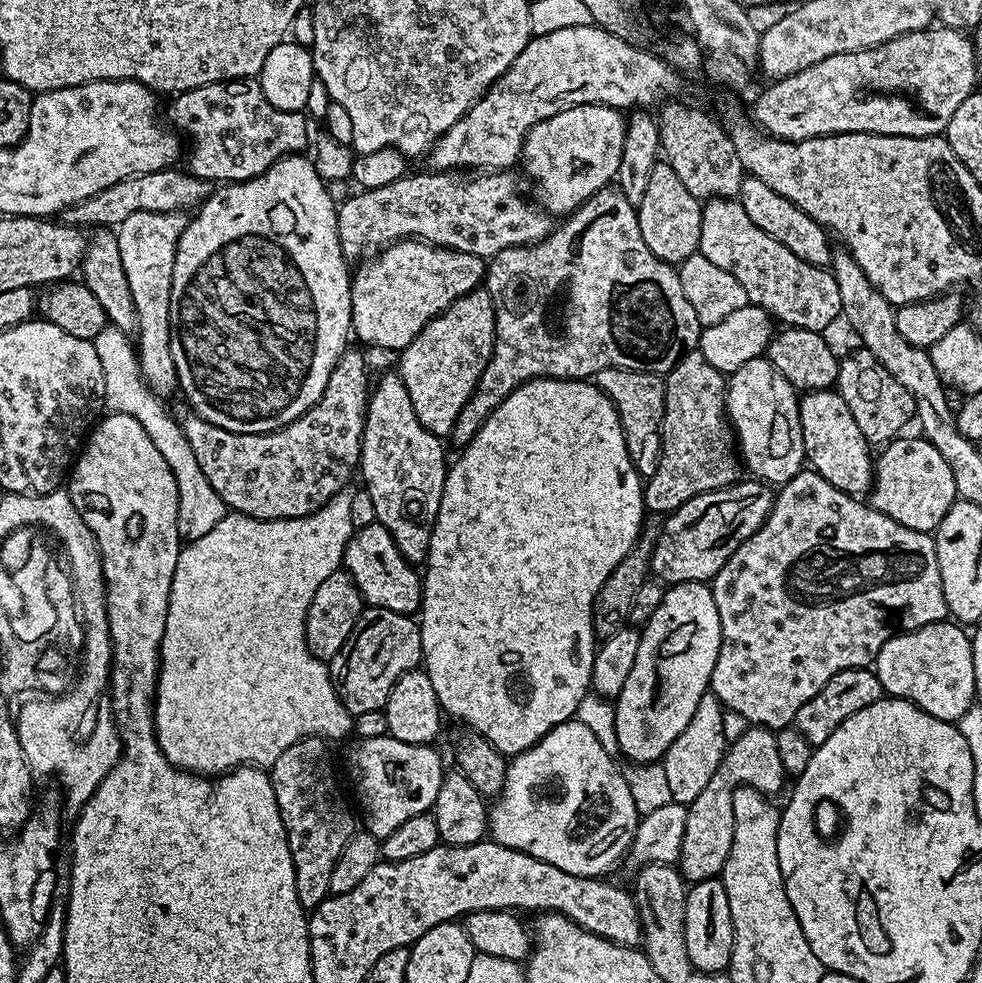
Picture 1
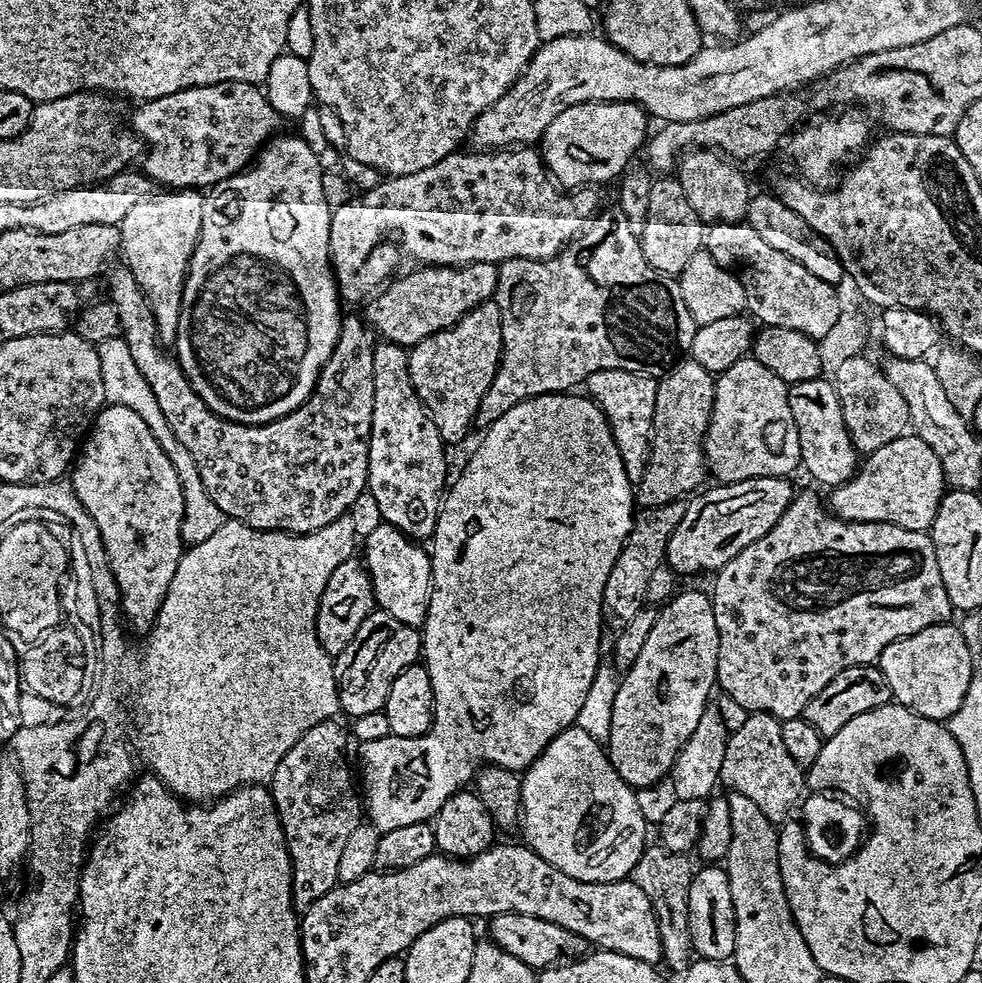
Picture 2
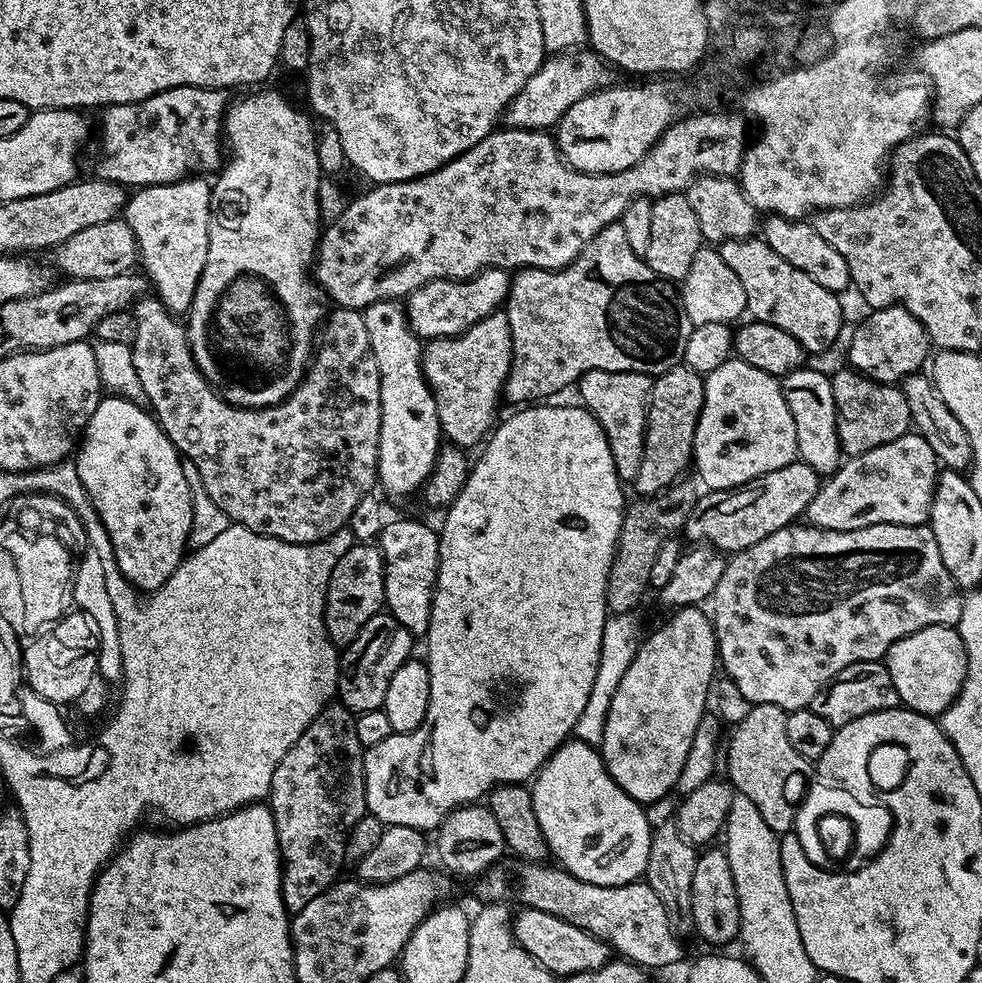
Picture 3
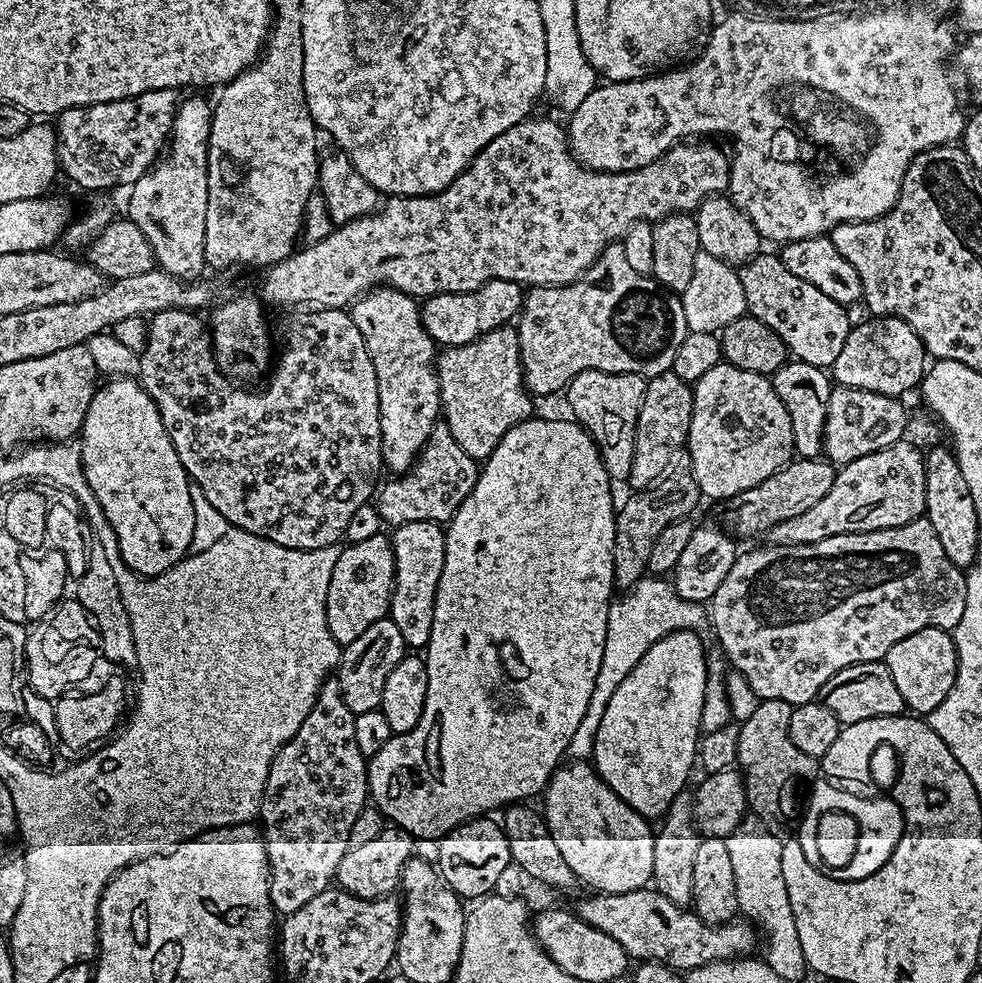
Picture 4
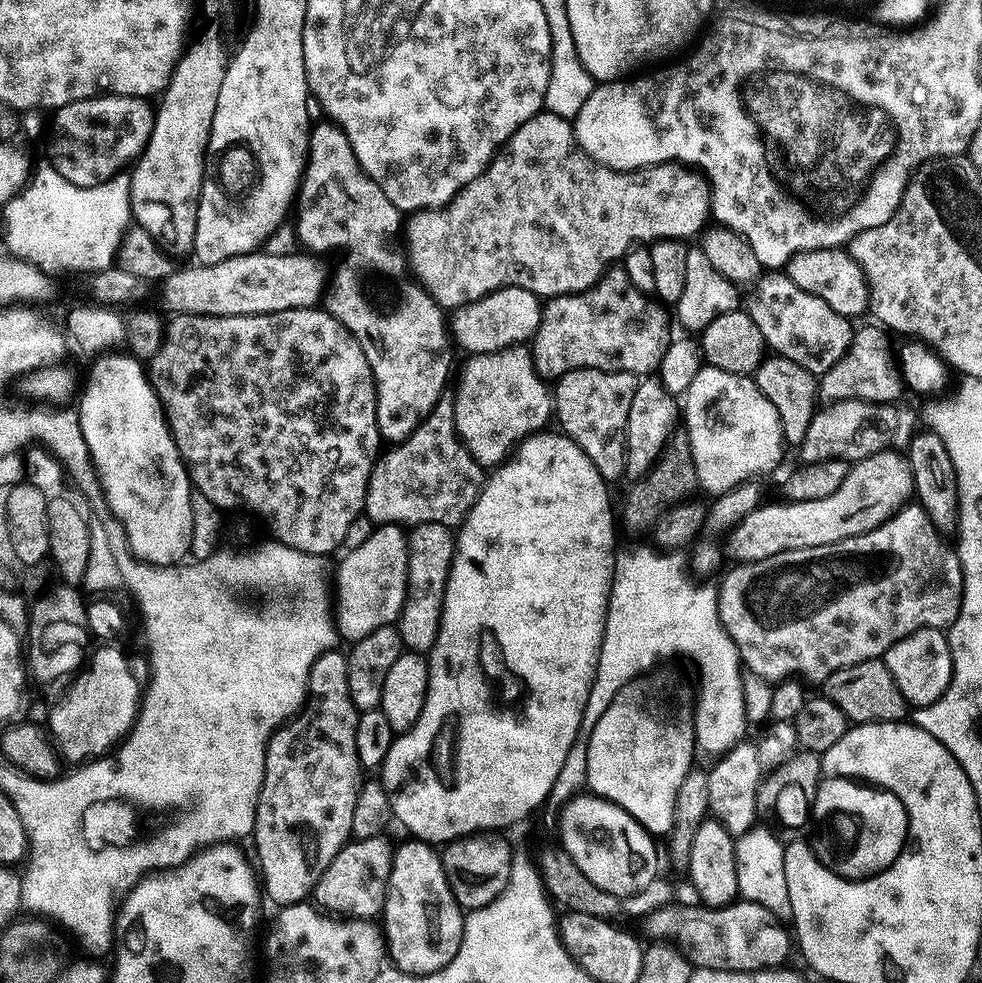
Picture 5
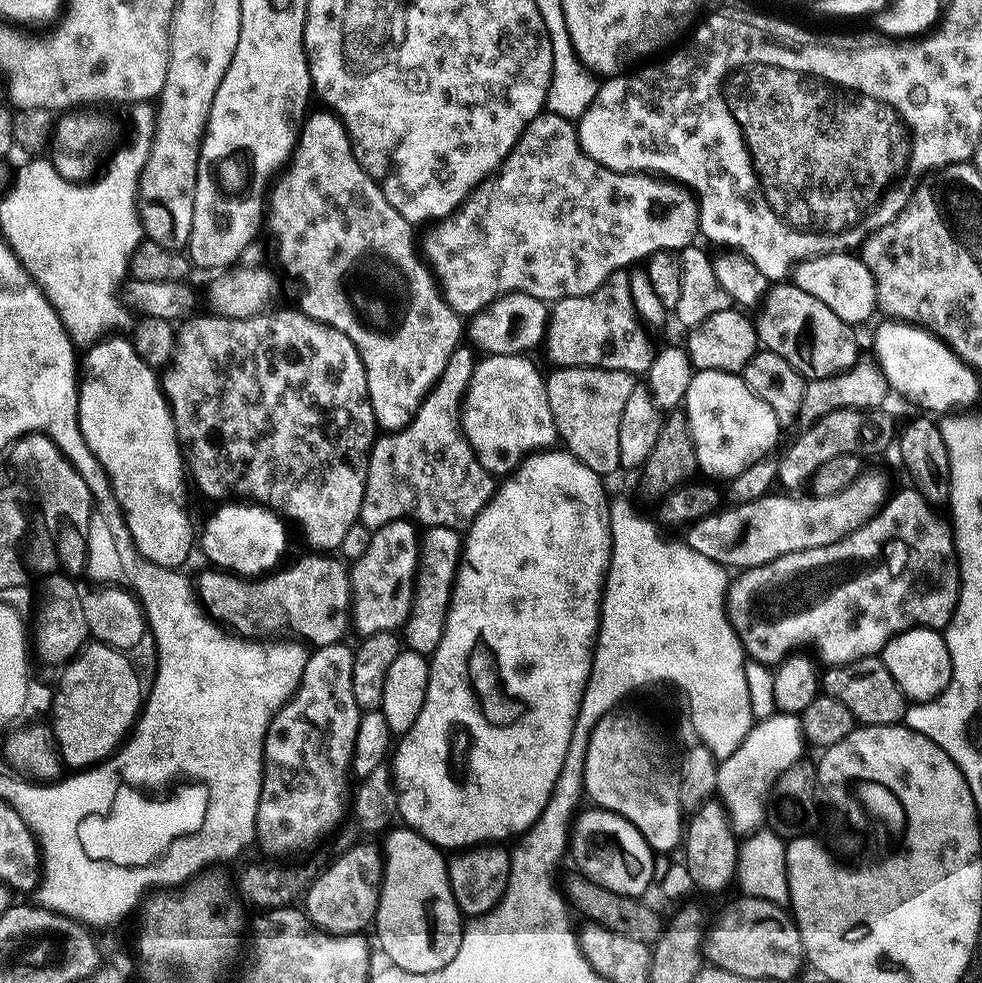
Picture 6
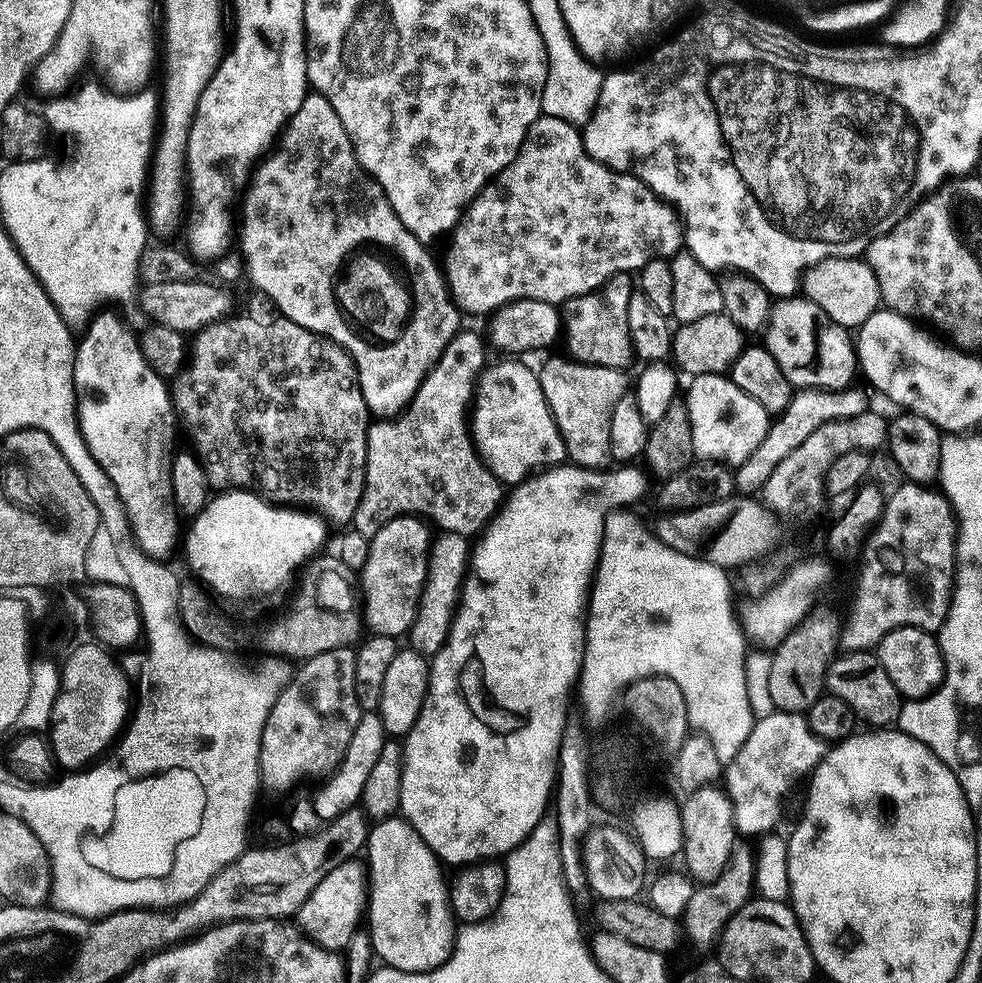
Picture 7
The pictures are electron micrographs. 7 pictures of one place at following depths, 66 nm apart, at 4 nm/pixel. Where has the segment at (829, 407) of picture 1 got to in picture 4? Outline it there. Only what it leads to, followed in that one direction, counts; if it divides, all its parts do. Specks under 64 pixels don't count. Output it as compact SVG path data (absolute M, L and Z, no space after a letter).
M792 358L781 365L770 379L778 398L782 398L782 406L786 406L786 414L790 414L795 455L806 460L817 459L824 450L826 406L830 402L830 394L834 387L829 373L823 368L810 366L806 362Z

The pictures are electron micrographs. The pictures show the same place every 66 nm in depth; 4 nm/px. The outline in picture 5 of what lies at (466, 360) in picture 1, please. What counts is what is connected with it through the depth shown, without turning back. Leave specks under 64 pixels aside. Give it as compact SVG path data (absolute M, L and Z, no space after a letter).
M512 344L509 348L493 352L477 352L469 355L456 384L456 396L452 400L456 433L467 450L485 470L495 469L509 459L510 453L525 437L539 433L544 424L554 416L554 396L549 385L540 379L532 361L531 351L524 344Z

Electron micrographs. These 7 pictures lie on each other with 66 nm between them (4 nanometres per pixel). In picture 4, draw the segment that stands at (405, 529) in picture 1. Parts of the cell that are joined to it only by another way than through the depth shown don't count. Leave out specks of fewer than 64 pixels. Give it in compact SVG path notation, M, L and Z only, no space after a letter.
M381 286L357 298L350 311L354 326L362 333L362 342L366 342L366 350L370 350L370 362L374 362L374 374L378 378L378 402L380 403L380 425L382 426L382 442L380 458L389 473L407 472L420 451L424 448L426 438L430 438L430 430L441 415L440 387L436 377L436 357L438 345L430 338L426 326L420 317L421 305L417 297L407 296L402 290Z

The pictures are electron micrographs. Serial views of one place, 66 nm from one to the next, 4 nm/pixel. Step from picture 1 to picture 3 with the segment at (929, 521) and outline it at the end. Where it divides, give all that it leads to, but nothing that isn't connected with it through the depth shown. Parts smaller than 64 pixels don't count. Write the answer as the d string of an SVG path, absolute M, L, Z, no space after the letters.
M909 430L905 436L894 438L894 442L886 442L886 446L874 446L874 450L866 450L861 456L845 459L840 467L821 483L806 516L817 528L839 532L858 530L867 524L922 524L930 516L930 497L934 491L930 482L935 481L937 475L938 461L934 450L930 450L930 442Z

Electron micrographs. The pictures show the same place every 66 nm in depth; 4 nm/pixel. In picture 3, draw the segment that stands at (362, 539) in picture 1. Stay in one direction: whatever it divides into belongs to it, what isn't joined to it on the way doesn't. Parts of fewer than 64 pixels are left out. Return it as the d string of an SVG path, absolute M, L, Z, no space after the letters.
M389 519L384 525L384 529L378 537L378 547L384 554L384 602L387 611L393 616L404 620L402 626L406 626L409 632L411 628L424 626L424 620L430 622L432 613L432 603L428 601L428 588L436 590L436 571L440 569L440 538L435 527L431 528L428 524L423 524L420 520L392 520Z

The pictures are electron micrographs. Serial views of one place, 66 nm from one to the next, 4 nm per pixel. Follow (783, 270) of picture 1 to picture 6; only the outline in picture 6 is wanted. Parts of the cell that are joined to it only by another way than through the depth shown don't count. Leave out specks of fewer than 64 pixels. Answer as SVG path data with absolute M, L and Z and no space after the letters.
M776 282L768 288L758 305L754 323L759 343L767 351L778 354L778 358L786 358L805 381L835 376L857 363L853 325L845 324L830 306L806 294L806 290L798 290L798 286L791 282Z

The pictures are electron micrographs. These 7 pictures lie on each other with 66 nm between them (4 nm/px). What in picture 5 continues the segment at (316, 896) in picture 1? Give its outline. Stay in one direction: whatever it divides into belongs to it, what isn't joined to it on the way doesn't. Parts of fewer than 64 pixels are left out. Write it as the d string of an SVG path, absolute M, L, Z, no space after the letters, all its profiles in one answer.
M343 651L323 652L308 675L308 695L304 707L276 730L266 746L264 777L250 840L256 843L255 863L258 865L263 895L267 899L269 896L276 906L305 903L315 893L318 878L322 878L326 866L334 862L334 854L342 850L352 835L351 823L362 785L362 769L356 745L360 712L350 698L347 673L348 658Z

